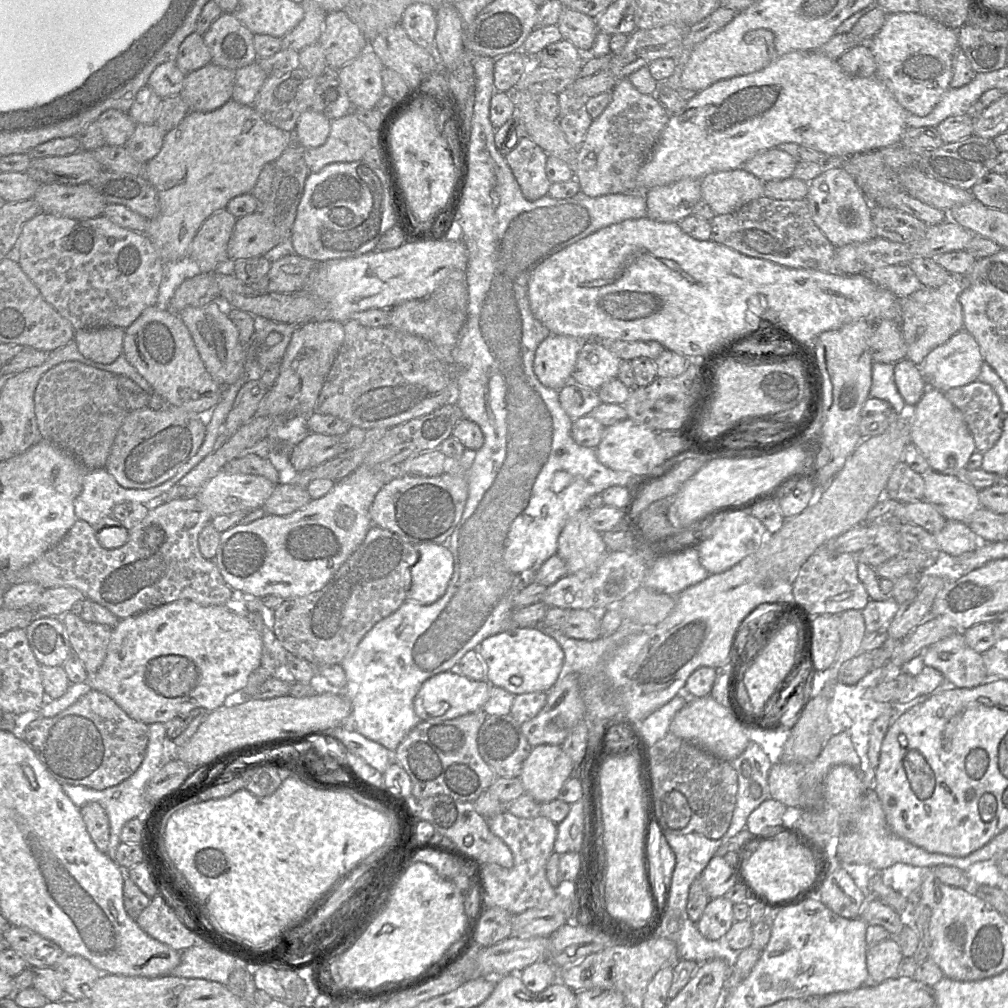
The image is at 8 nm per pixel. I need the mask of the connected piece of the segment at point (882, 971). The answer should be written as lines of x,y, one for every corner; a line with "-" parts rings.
894,937
869,945
866,951
866,966
870,983
881,983
898,977
898,967
902,958
901,948

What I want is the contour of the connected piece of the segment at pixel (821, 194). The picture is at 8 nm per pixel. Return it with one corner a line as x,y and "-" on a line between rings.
841,164
826,166
819,176
810,181
805,199
814,223
835,247
861,243
876,237
871,217
872,204

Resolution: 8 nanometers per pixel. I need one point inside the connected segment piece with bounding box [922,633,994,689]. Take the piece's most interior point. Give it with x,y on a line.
961,666

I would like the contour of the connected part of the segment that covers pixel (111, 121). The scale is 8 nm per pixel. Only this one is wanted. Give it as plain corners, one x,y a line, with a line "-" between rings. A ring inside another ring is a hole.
115,109
102,113
97,122
105,139
105,145
109,146
124,146
137,125
127,112

